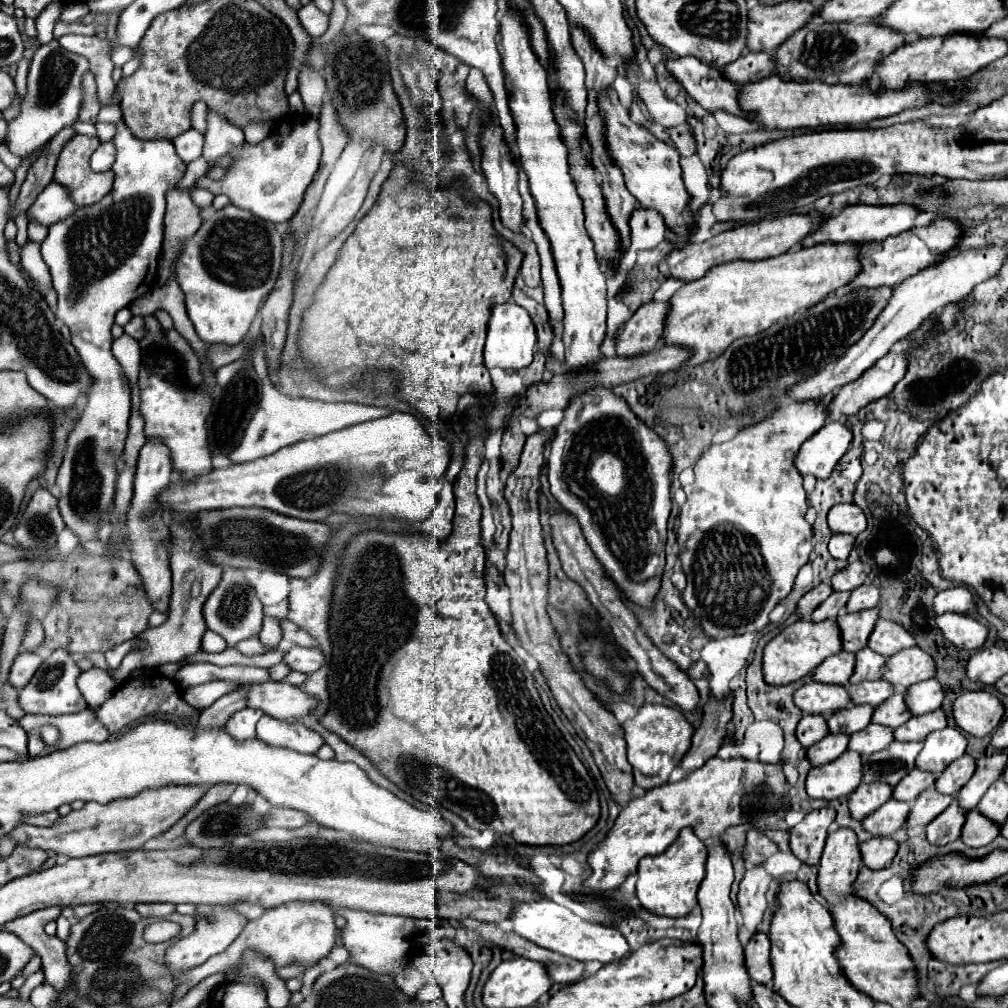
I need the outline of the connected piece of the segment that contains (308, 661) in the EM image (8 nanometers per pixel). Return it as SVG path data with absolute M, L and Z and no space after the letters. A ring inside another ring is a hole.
M292 647L284 661L290 669L300 673L312 673L318 671L324 665L324 653L320 649L304 649L304 647Z

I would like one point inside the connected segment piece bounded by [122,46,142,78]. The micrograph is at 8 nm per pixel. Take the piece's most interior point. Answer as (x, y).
(128, 68)

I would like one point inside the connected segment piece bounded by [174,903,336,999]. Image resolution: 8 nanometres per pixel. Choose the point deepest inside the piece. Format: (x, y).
(296, 932)

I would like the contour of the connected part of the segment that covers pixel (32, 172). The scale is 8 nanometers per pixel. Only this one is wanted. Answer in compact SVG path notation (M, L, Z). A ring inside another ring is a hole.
M68 125L64 127L60 133L56 133L40 151L40 157L32 163L32 167L28 169L26 181L22 183L22 191L20 197L16 201L16 211L12 215L12 219L20 213L20 211L28 211L28 207L34 203L36 195L54 179L54 169L56 169L56 159L64 147L64 143L68 143L68 139L72 139L76 135L74 127Z

